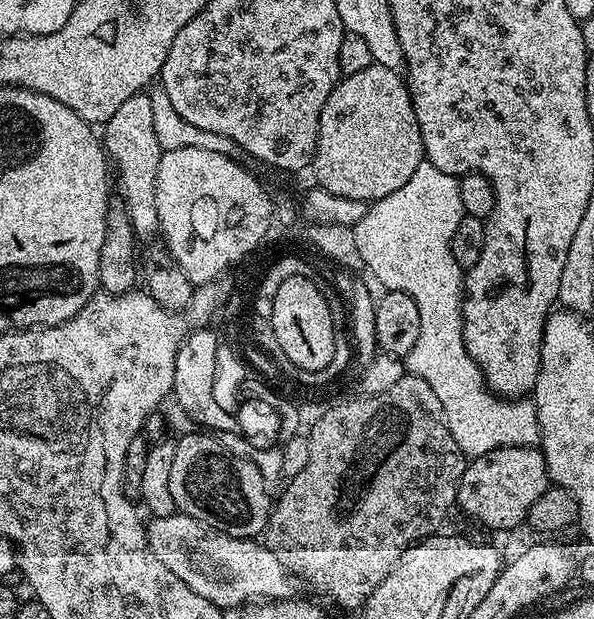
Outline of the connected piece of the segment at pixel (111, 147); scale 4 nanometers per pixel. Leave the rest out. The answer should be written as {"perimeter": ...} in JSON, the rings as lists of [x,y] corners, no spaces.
{"perimeter":[[[150,93],[129,96],[117,112],[102,127],[101,141],[107,157],[113,163],[113,174],[119,177],[117,194],[123,207],[129,212],[129,220],[135,229],[136,239],[156,237],[159,234],[157,220],[157,167],[164,150],[157,144],[157,132],[153,132],[153,104]]]}

